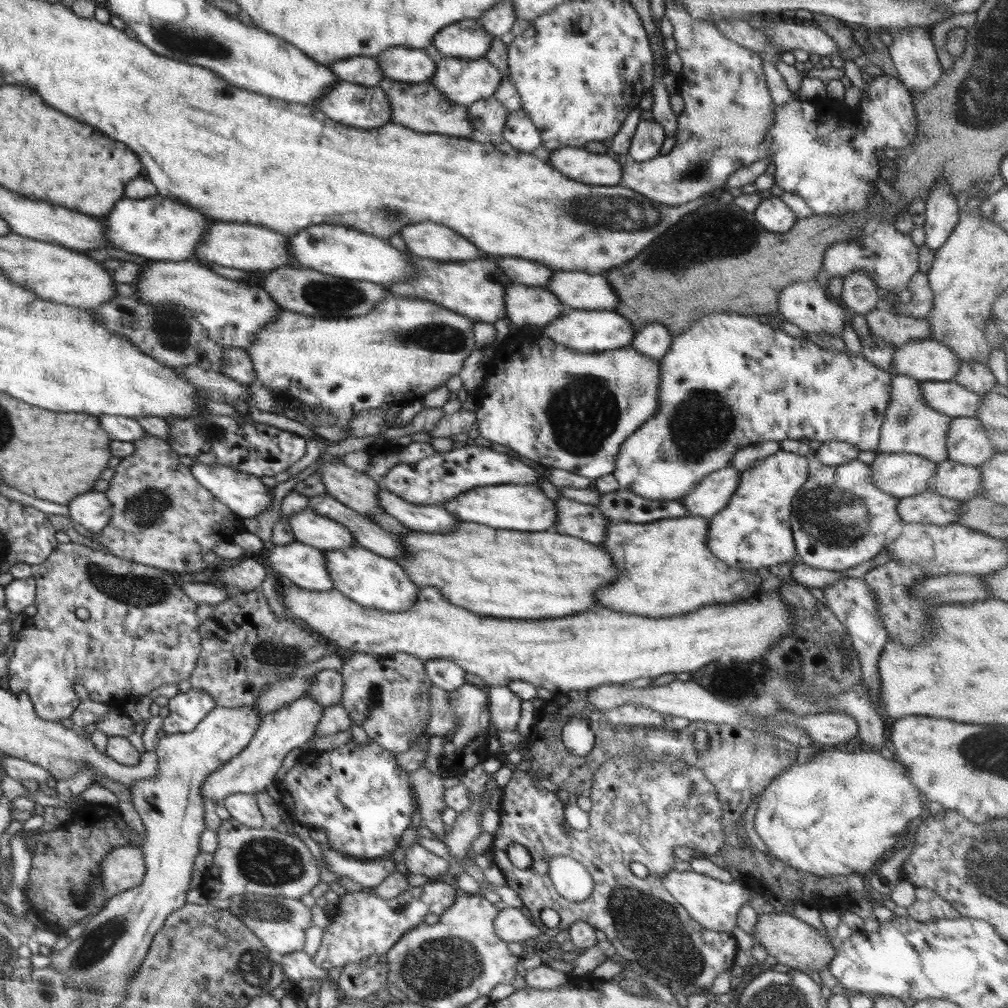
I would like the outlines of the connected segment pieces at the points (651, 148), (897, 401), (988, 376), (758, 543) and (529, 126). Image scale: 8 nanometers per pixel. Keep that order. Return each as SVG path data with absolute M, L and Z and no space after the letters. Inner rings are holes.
M646 115L640 121L636 134L632 137L632 143L628 153L635 162L646 162L660 155L660 148L664 144L666 136L661 124Z
M906 375L891 380L891 400L883 420L877 453L910 453L927 457L932 462L947 459L946 433L952 417L930 408L921 395L922 381ZM899 416L904 418L899 423Z
M962 362L959 372L955 374L952 380L977 393L978 397L994 391L997 382L989 367L979 362Z
M780 449L776 454L753 462L753 466L745 471L741 471L740 480L732 498L728 504L720 509L707 524L707 547L718 560L724 561L732 568L744 568L760 570L760 568L769 568L780 562L798 563L794 539L792 536L792 518L798 515L794 512L793 506L796 506L800 487L807 481L808 460L806 455L796 454Z
M522 109L509 113L502 137L503 141L521 152L532 153L541 146L540 132Z

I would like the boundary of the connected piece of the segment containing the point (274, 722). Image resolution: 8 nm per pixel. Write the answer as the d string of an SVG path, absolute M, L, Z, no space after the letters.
M302 696L280 710L261 717L252 742L247 748L232 758L227 764L210 773L202 783L199 792L206 803L221 803L227 796L236 792L255 794L266 791L266 786L275 783L274 776L281 769L283 759L295 748L303 748L310 737L314 737L317 724L323 717L326 706L316 703L310 696Z

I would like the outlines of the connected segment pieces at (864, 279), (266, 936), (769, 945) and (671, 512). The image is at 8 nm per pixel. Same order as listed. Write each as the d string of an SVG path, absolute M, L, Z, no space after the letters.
M848 272L844 278L842 302L852 313L866 314L880 306L879 286L866 272Z
M256 894L234 895L229 911L240 919L271 951L281 955L303 950L305 930L312 926L312 913L298 899L262 896Z
M786 912L758 915L751 936L754 942L763 946L778 963L792 968L812 968L819 972L821 968L827 968L837 951L837 946L827 938L826 934L821 934L809 924Z
M618 489L601 493L594 505L602 516L610 518L611 521L636 524L690 515L680 500L646 498L634 494L631 490Z

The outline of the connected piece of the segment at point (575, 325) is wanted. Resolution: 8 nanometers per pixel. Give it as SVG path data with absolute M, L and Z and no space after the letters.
M571 309L564 312L558 318L551 320L543 327L542 336L551 338L554 342L574 348L580 352L589 351L609 351L615 348L628 347L635 337L636 330L633 329L631 322L617 312L608 309L602 310L576 310Z

